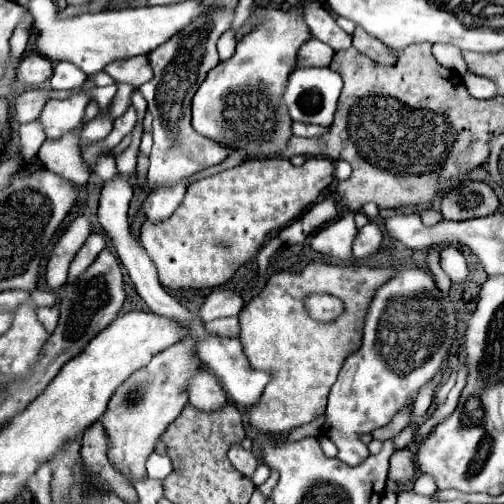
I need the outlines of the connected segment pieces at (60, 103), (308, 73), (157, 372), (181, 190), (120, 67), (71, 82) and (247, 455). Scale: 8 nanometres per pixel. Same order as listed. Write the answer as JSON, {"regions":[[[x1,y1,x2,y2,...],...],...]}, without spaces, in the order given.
{"regions":[[[77,92,65,100,49,100,43,106,37,122,41,122,47,140,57,140,81,124,85,116,85,100,89,100,89,96,85,92]],[[299,68,291,72,283,92,283,102,287,104,291,120,317,126,331,126,341,86,343,86,341,76,331,68]],[[183,340,153,356,147,368,139,368,139,372,133,372,115,390,115,396,111,396,107,412,101,418,111,444,111,450,107,450,107,458,111,460,113,468,131,484,147,478,145,462,155,452,155,444,161,434,187,404,187,380,199,366,201,360,195,356,193,340]],[[179,180,179,184,171,184,171,188,155,188,155,192,149,192,147,200,143,202,147,220,159,222,169,218,181,204,187,186,189,186,189,180]],[[133,56,133,58,127,58,127,62,125,60,111,62,111,64,107,64,105,72,117,84,131,84,135,88,139,88,143,82,151,80,151,76,153,76,153,70,145,56]],[[59,62,53,66,53,74,49,78,49,84,53,90,79,90,85,82,85,74,69,64,69,62]],[[233,444,233,446,229,448,227,456,229,456,231,464,233,464,241,474,245,474,247,478,253,474,253,470,255,470,257,464,259,464,257,458,253,456,253,452,245,450,241,444]]]}

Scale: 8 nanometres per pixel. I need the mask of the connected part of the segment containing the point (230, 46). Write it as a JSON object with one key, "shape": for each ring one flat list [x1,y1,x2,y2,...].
{"shape":[[231,30,225,32,225,34,219,38,219,42,217,42,217,52,219,52,219,58,221,58,221,60,227,60,227,58,235,52,235,40,233,40]]}

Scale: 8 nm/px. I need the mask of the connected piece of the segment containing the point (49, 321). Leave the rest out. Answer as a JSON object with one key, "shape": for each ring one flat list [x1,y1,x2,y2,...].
{"shape":[[51,306,51,308,37,308,37,318,39,322,47,328,47,332,51,334,59,322,59,308,57,306]]}

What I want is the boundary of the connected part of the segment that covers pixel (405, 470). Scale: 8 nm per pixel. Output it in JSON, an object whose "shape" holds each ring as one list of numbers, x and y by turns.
{"shape":[[399,450,391,456,389,464,389,478,395,480,397,484,405,484,409,478,415,476,415,462,413,462,413,452,411,450]]}

